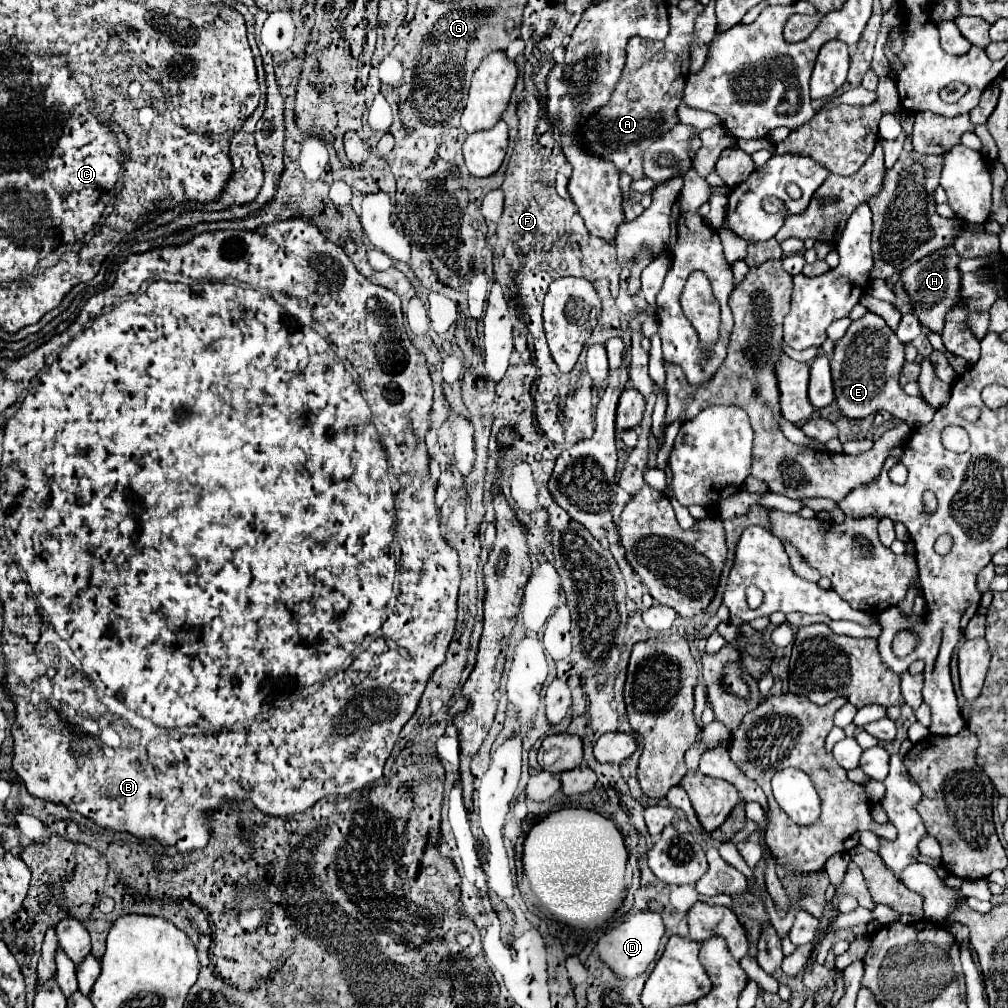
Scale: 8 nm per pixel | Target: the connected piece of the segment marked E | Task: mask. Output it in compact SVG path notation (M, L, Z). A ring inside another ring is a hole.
M866 313L862 319L852 321L846 335L836 341L832 355L832 381L834 395L840 413L848 419L862 419L876 411L888 411L910 429L918 429L931 421L935 409L919 396L909 396L899 385L899 374L904 365L904 343L896 333L874 313Z

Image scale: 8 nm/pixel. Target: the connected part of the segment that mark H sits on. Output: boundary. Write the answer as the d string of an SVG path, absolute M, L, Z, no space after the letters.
M942 247L928 257L920 259L918 263L910 265L906 271L902 271L902 281L906 291L910 293L914 301L914 313L920 319L920 323L936 333L942 333L944 327L944 315L952 309L956 303L956 295L960 289L960 273L958 273L958 253L952 247Z

